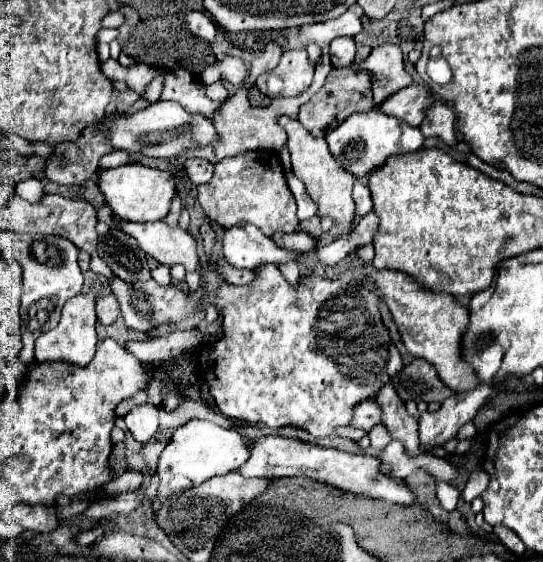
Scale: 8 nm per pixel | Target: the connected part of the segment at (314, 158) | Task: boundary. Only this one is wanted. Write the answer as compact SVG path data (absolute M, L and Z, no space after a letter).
M280 117L282 129L288 133L286 147L292 155L292 173L306 185L308 195L314 199L314 203L320 207L320 217L334 217L336 225L342 235L348 235L352 231L354 221L354 201L352 201L352 188L356 177L344 169L330 153L326 139L316 139L308 133L308 129L302 127L298 119Z

